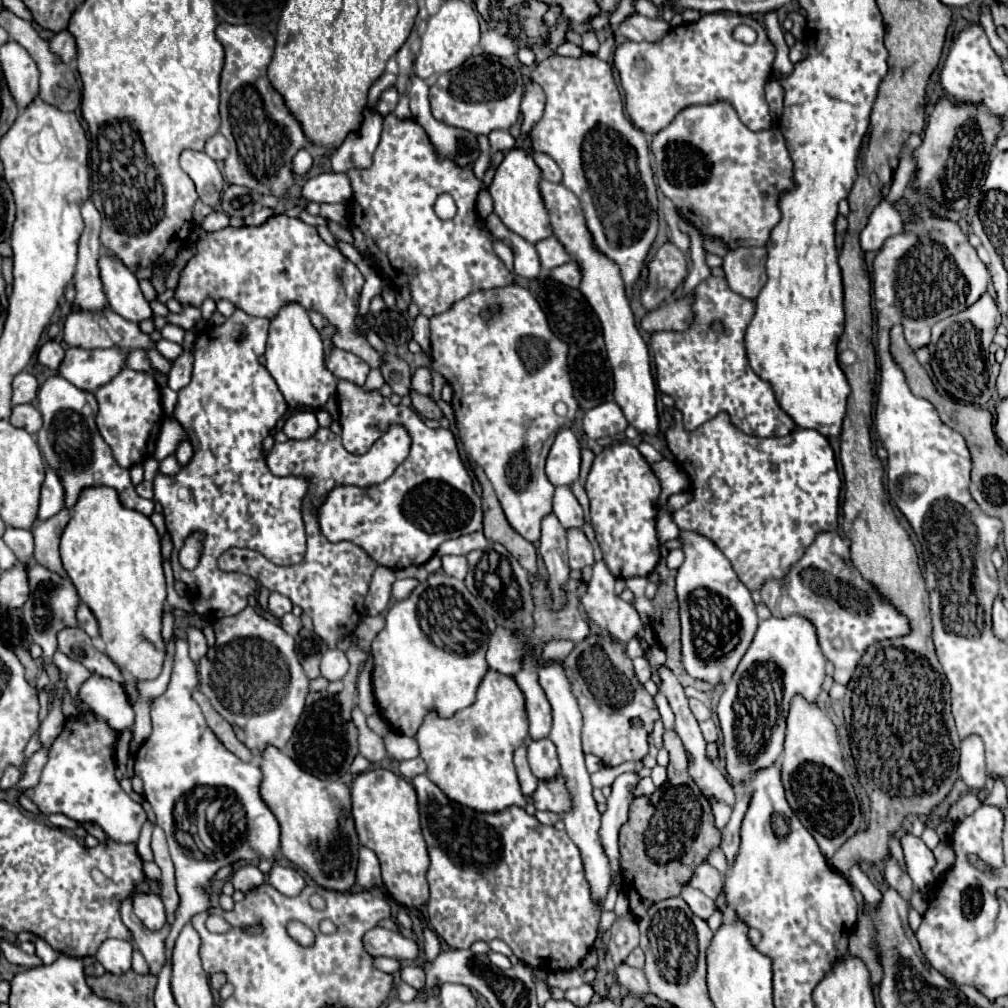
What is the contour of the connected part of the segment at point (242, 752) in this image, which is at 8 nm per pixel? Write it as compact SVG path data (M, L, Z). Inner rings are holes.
M199 690L193 692L193 700L199 704L199 708L201 708L201 712L203 712L209 728L211 728L211 730L215 732L215 736L223 742L223 746L225 746L229 752L233 752L237 758L241 758L243 762L251 762L253 752L251 752L245 744L241 744L241 742L237 740L237 736L235 736L235 732L233 732L233 726L209 704L209 700L207 700Z

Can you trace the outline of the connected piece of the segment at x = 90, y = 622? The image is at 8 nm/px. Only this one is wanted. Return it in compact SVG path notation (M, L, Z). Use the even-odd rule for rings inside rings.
M79 604L79 610L77 610L77 618L79 618L79 624L85 628L85 632L91 636L91 638L97 638L99 636L99 624L93 616L93 612L89 610L87 604Z

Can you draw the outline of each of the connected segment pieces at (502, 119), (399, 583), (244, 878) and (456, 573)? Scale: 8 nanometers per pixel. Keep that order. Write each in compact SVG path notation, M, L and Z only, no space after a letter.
M471 56L453 72L441 74L429 90L431 112L435 120L469 130L473 134L491 134L493 130L509 130L519 118L523 98L523 74L519 68L509 68L497 56Z
M407 578L407 580L395 580L393 584L393 596L395 600L403 600L405 596L409 596L409 592L417 586L417 580Z
M245 864L245 866L237 868L231 876L233 888L241 890L241 892L249 892L249 890L261 886L263 882L265 882L265 874L255 864Z
M441 556L441 562L443 562L443 572L457 578L457 580L463 580L465 578L465 572L467 572L467 558L465 556Z

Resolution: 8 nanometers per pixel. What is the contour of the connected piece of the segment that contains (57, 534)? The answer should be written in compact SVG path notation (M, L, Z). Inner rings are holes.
M65 506L59 514L51 516L49 520L39 522L39 526L33 528L35 560L39 564L47 566L49 570L57 572L59 576L67 576L67 572L63 570L63 564L61 564L61 556L59 556L59 540L61 540L61 532L63 532L65 524L69 522L69 514L71 514L71 510Z

